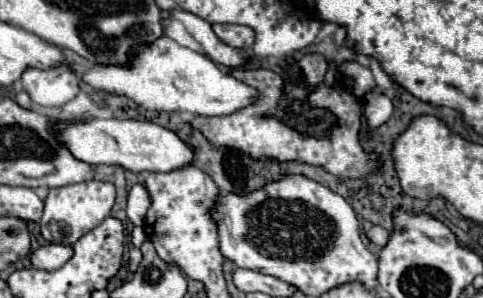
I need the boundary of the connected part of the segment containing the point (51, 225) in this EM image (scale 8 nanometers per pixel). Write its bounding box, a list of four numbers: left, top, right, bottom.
[40,180,116,244]

